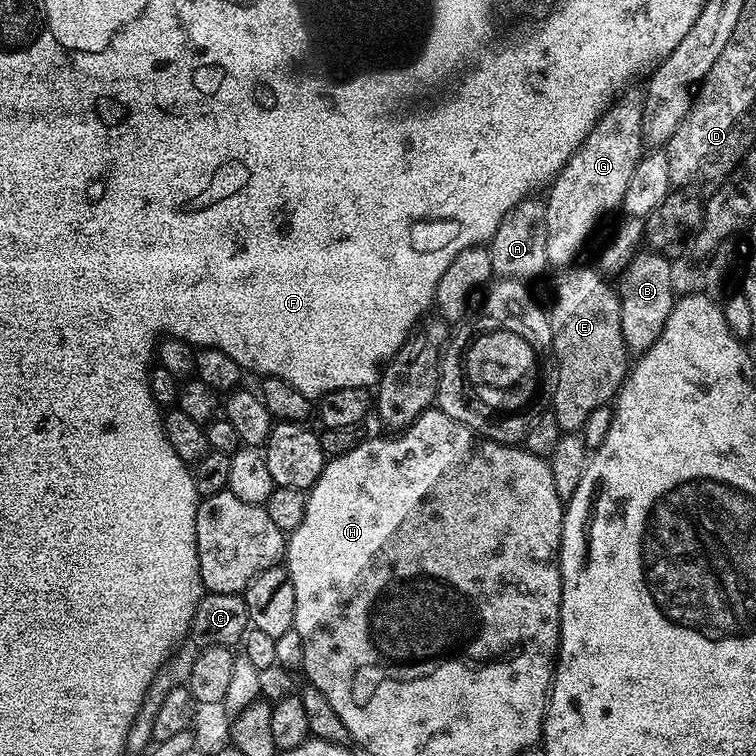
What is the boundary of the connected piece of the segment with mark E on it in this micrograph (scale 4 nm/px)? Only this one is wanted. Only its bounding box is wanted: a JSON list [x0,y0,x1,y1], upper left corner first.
[550,267,630,434]

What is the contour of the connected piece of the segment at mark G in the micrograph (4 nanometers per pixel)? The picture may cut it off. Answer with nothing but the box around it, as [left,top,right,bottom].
[544,103,645,269]

